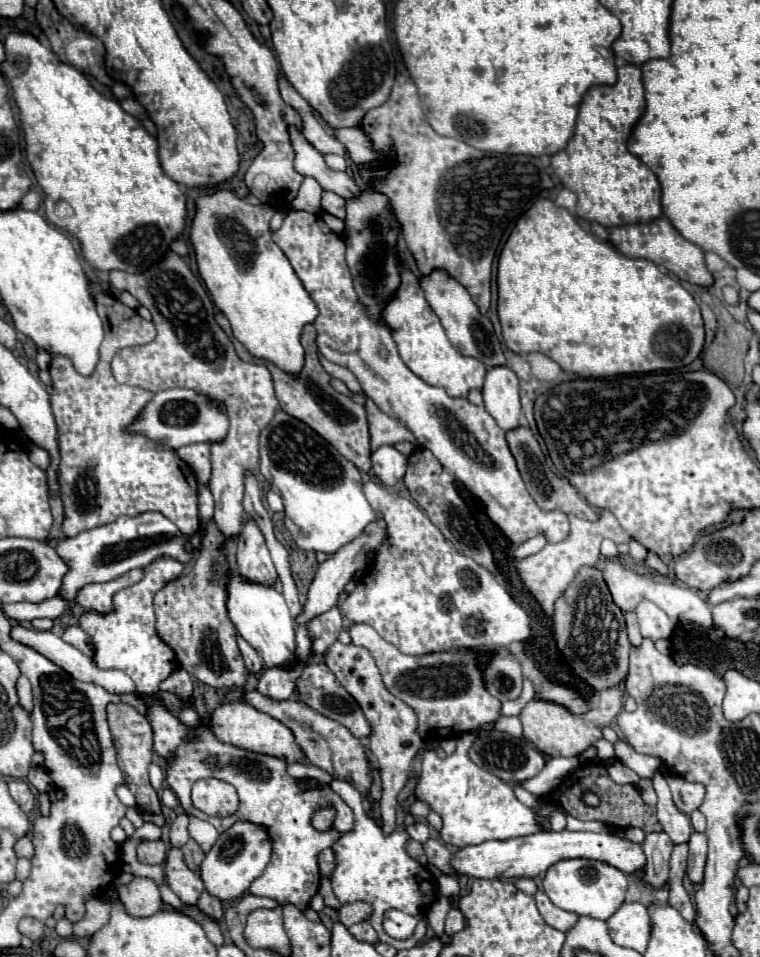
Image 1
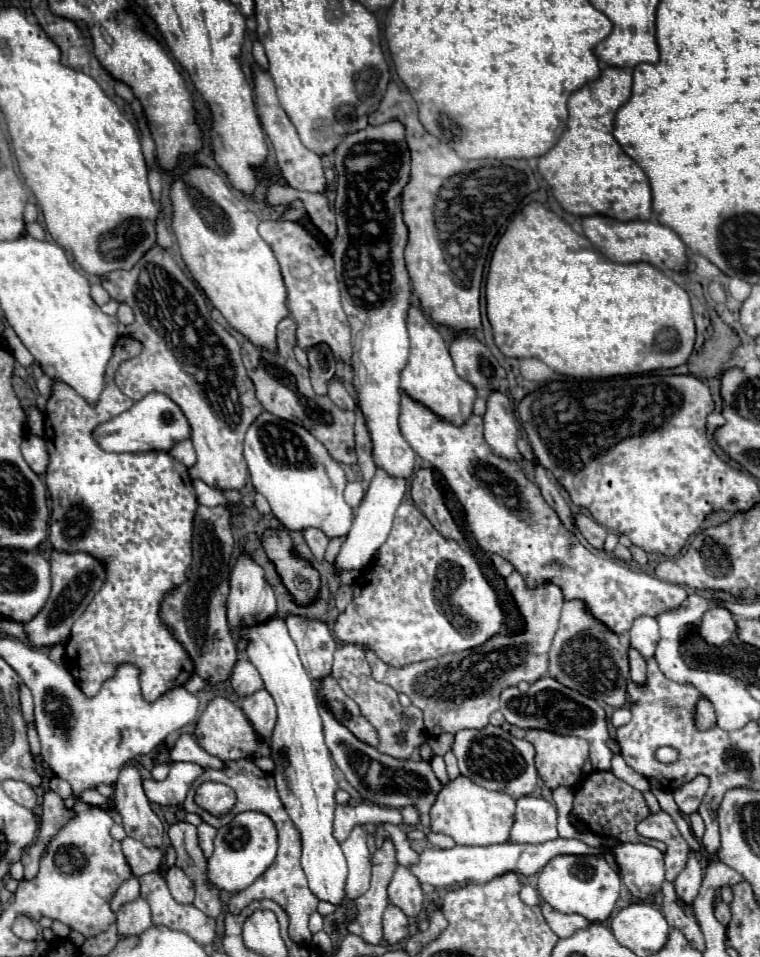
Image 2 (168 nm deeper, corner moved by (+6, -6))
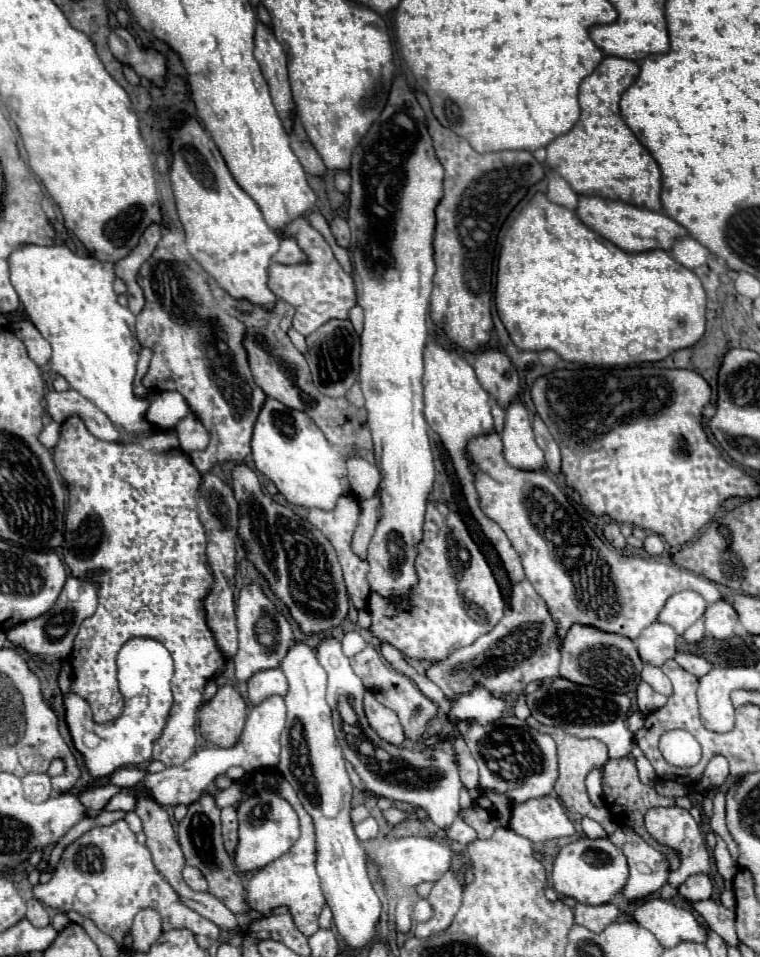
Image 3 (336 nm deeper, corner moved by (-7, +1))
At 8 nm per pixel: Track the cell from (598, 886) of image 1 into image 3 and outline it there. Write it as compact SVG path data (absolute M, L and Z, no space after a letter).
M579 838L567 846L563 846L555 858L553 872L551 872L551 882L561 896L575 898L581 904L605 904L613 896L617 896L629 876L627 868L627 858L621 852L621 848L613 846L609 838Z

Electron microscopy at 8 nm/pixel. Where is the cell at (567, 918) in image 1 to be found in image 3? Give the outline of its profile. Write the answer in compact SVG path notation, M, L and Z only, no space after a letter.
M611 902L599 906L589 906L589 904L575 906L575 922L589 928L591 932L603 932L617 918L619 918L619 908Z

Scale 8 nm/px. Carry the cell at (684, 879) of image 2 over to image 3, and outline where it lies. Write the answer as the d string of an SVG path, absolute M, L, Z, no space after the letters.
M695 874L695 876L687 878L677 890L689 902L699 902L699 900L711 898L711 882L709 882L709 876L705 876L705 874Z

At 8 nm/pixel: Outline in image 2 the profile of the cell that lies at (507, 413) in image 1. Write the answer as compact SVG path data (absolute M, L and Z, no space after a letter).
M490 391L486 399L486 413L484 413L484 439L488 441L490 449L514 461L520 461L520 453L516 449L518 439L518 423L514 415L512 401L502 391Z

